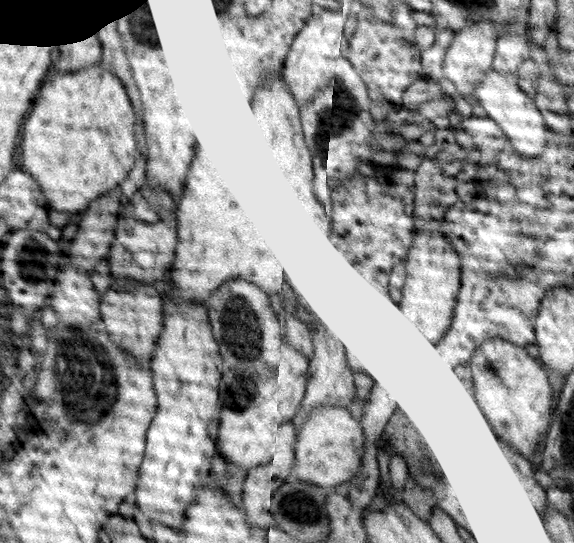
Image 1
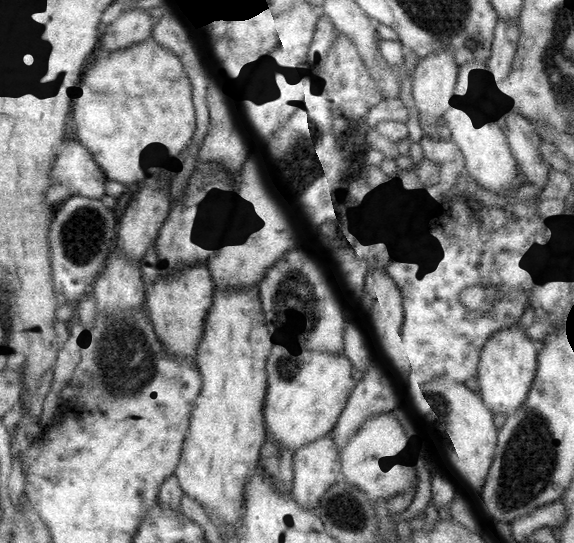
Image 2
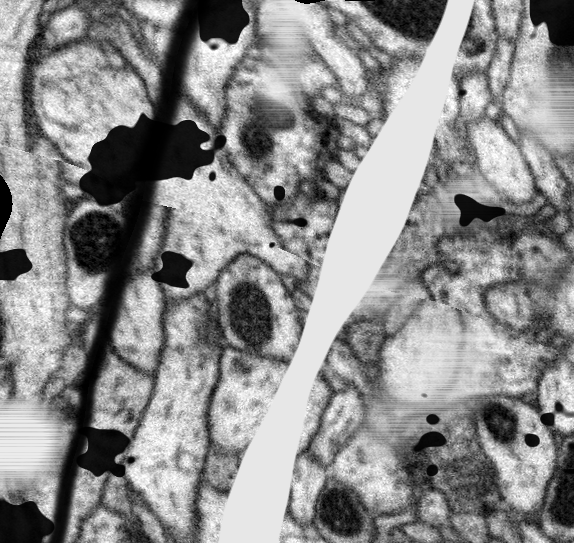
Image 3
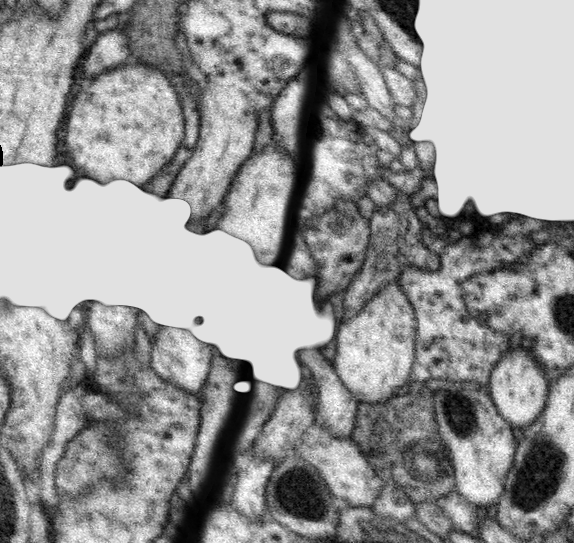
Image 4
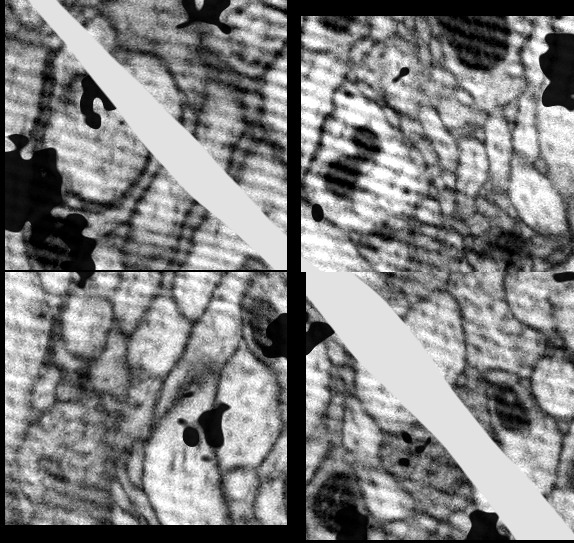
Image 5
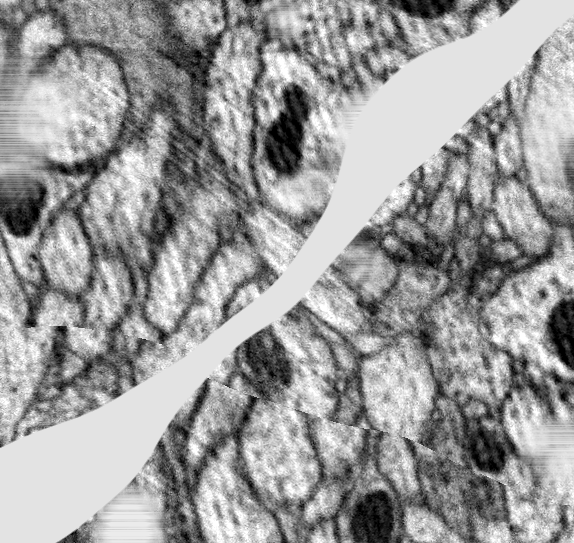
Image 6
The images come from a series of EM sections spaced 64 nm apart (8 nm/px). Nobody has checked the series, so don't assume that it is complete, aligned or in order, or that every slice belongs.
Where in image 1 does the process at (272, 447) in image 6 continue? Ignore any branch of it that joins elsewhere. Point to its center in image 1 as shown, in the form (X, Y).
(263, 412)

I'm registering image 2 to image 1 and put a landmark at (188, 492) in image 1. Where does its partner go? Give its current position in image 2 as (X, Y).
(238, 464)

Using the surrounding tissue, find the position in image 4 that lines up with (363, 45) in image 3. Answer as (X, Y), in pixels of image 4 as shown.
(383, 51)

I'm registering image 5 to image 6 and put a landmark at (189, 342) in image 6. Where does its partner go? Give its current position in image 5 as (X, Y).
(213, 339)

